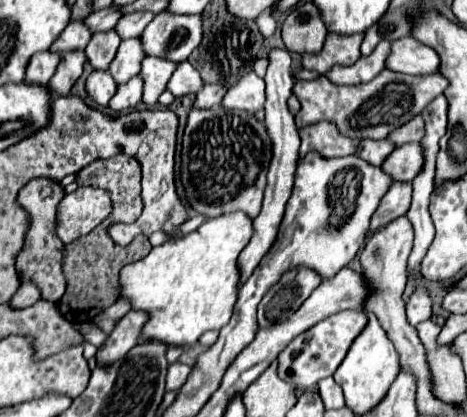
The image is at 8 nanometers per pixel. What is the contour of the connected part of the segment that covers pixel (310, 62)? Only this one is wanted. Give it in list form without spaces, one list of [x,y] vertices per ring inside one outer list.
[[[328,34],[322,50],[314,54],[304,54],[302,56],[302,68],[326,74],[334,66],[350,66],[360,58],[360,42],[364,36],[354,34],[354,36],[338,36],[338,34]]]

